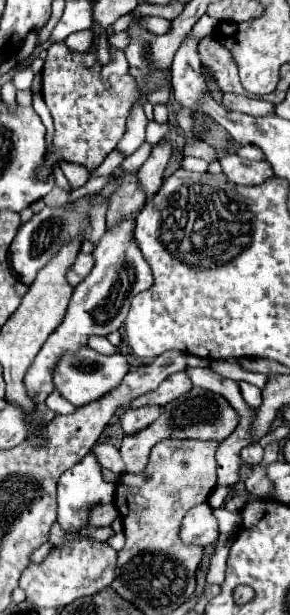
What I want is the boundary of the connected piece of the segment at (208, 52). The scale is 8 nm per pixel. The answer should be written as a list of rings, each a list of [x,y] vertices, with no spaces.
[[[214,35],[204,37],[200,41],[198,47],[200,59],[204,65],[208,65],[214,71],[216,77],[216,85],[224,91],[224,93],[238,93],[238,95],[248,95],[244,91],[244,87],[240,85],[240,77],[238,77],[238,66],[234,57],[230,55],[228,49],[224,49],[224,45],[220,45],[220,41],[216,41]]]

